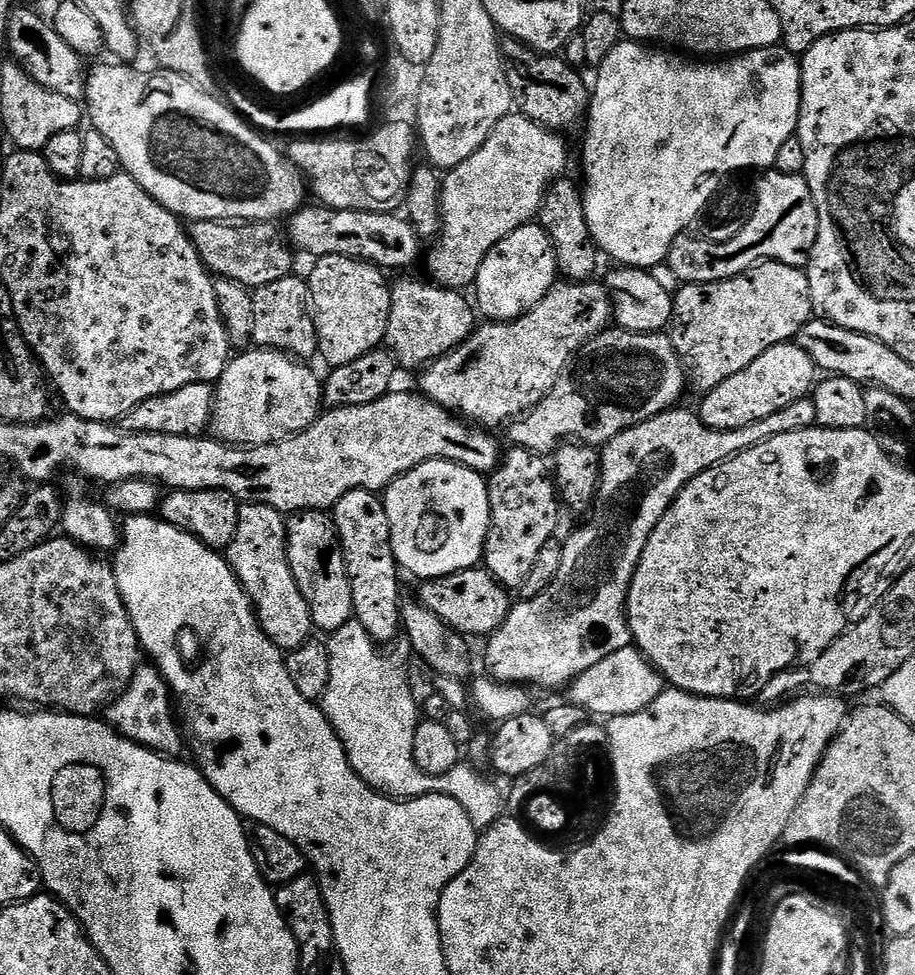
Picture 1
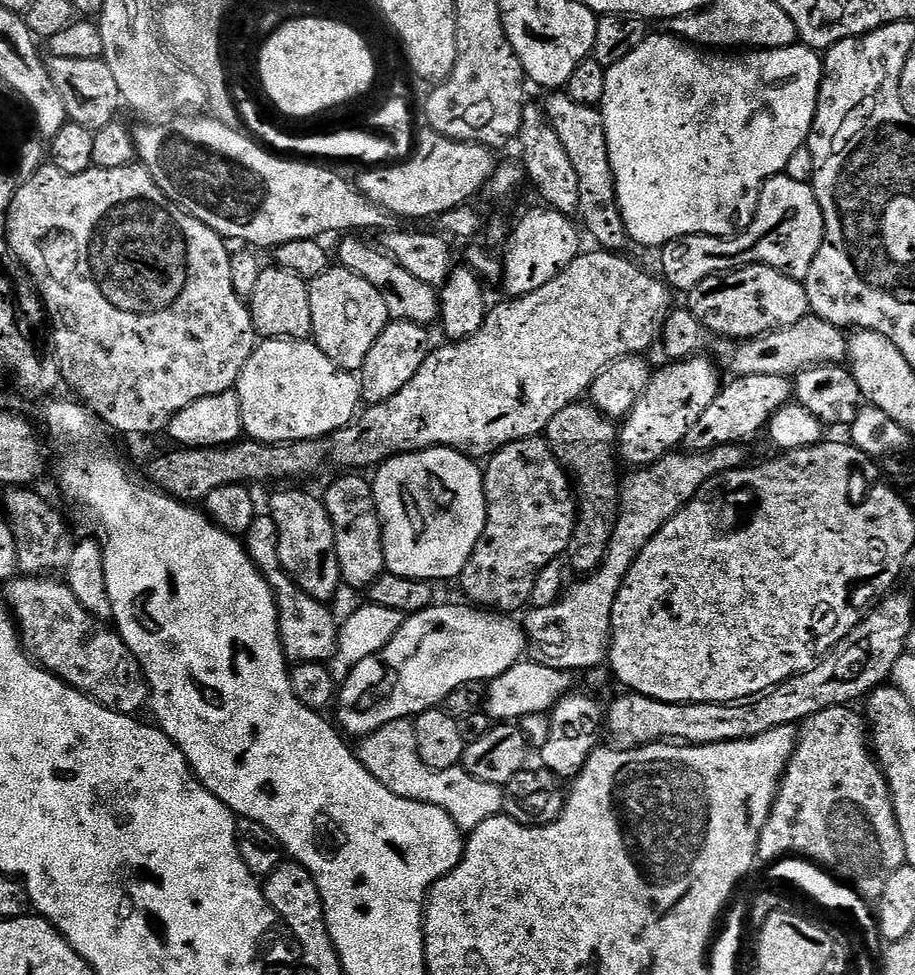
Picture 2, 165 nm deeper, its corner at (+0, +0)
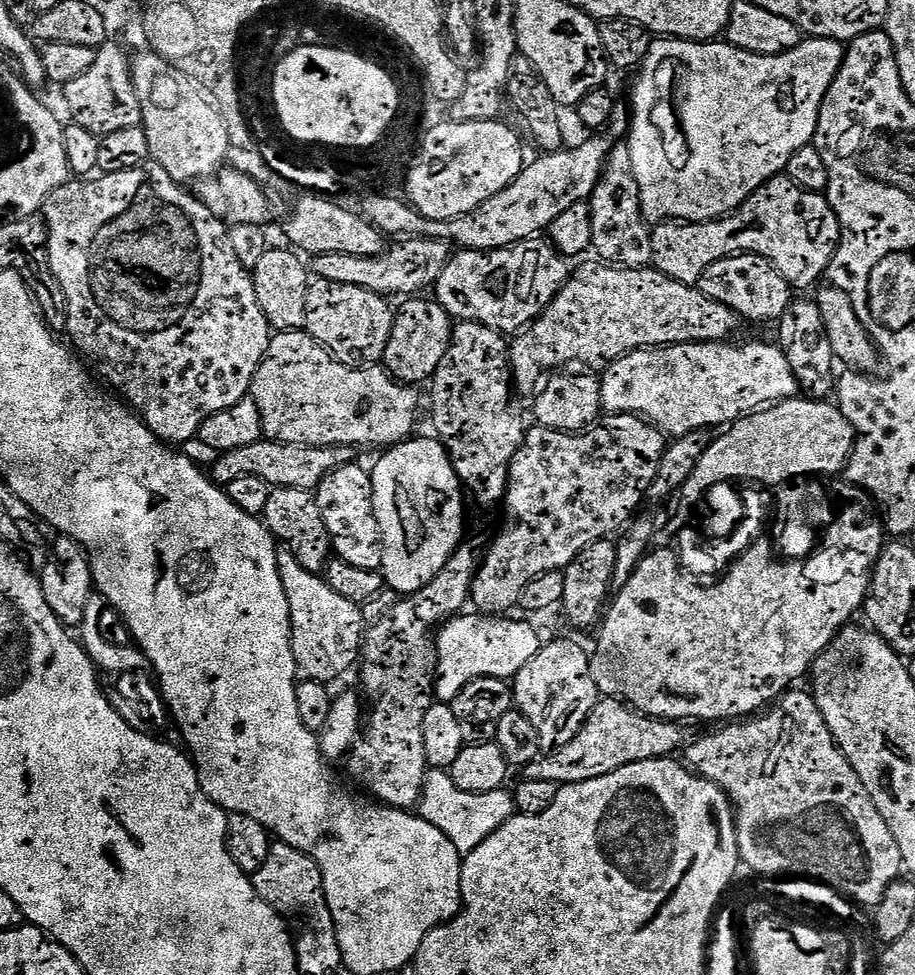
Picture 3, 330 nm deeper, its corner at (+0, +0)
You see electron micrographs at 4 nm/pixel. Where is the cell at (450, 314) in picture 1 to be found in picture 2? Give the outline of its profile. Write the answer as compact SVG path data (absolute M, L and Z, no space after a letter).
M348 234L340 244L339 263L354 274L366 278L378 294L386 301L386 310L392 320L405 320L411 324L432 326L437 323L440 314L440 298L437 289L426 282L418 282L410 270L402 267L396 259L379 247L371 248L359 235Z

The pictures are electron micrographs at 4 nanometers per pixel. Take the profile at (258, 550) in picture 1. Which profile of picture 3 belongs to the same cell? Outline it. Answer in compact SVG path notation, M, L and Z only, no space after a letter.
M287 550L276 553L276 565L282 578L284 593L290 606L290 622L292 623L292 653L301 677L316 680L319 684L328 684L339 678L343 672L348 672L357 663L362 652L362 641L366 631L366 621L361 605L341 598L324 580L323 575L307 572Z

